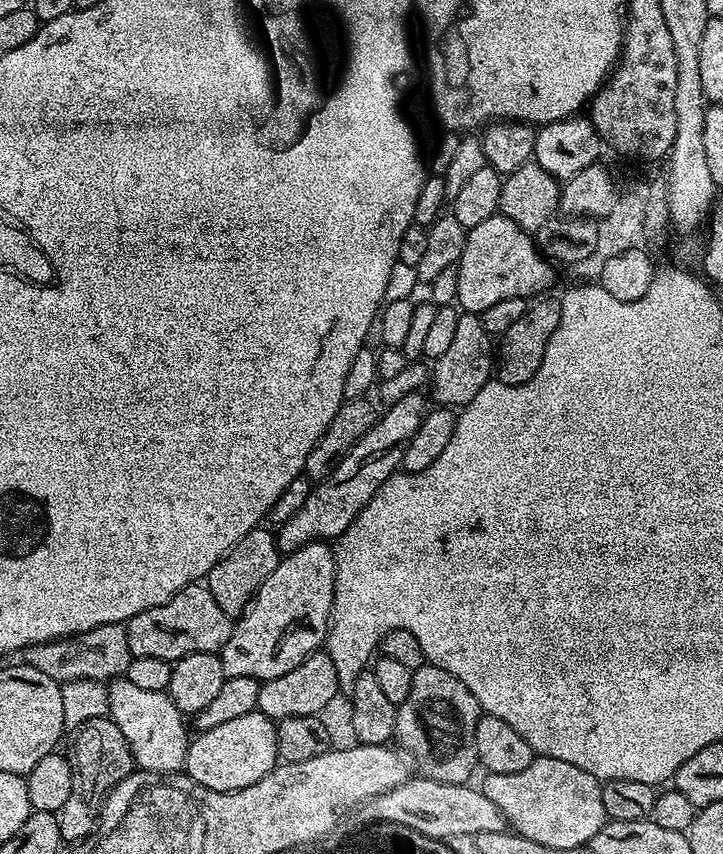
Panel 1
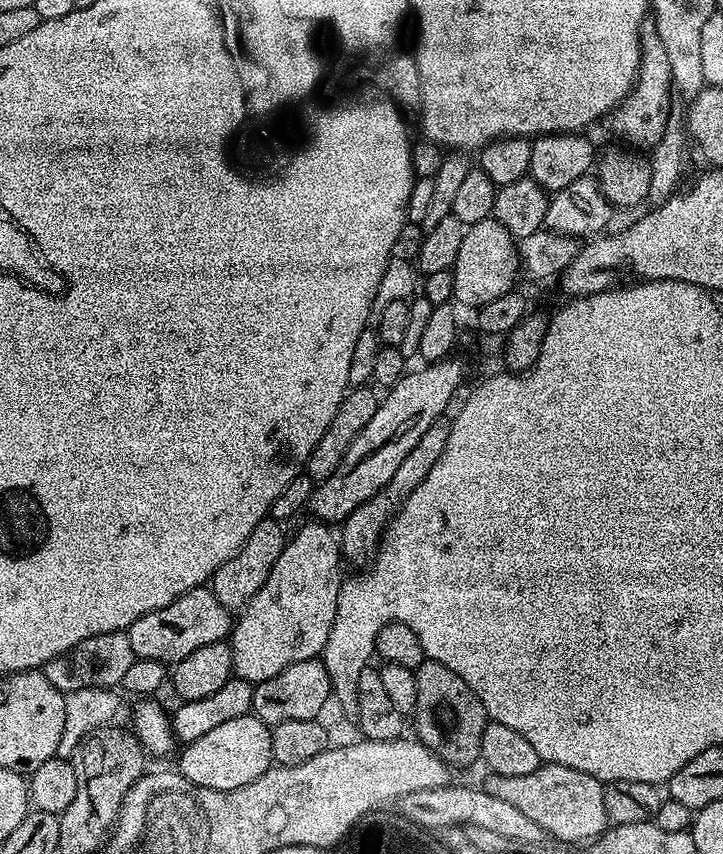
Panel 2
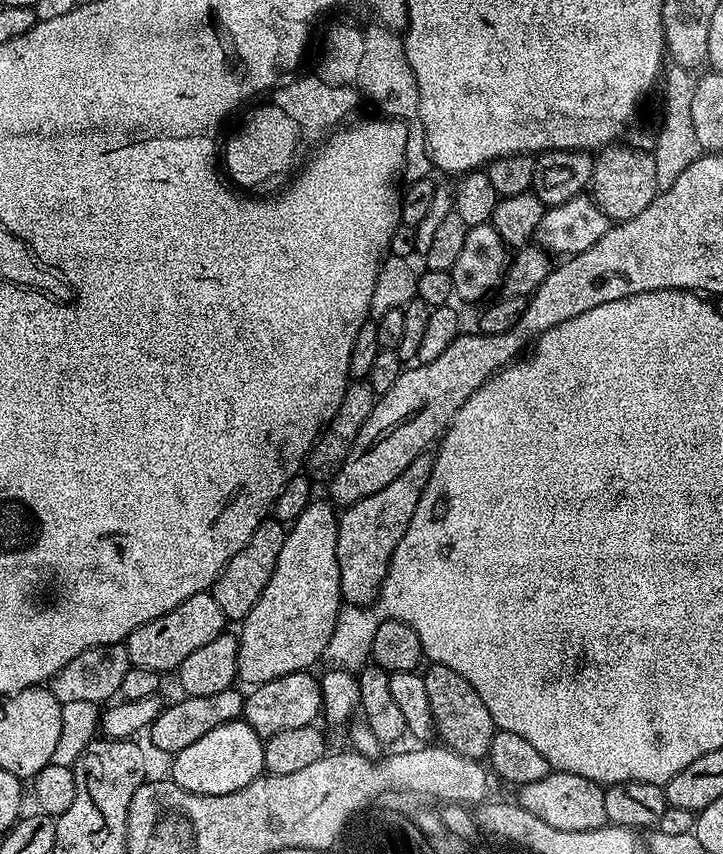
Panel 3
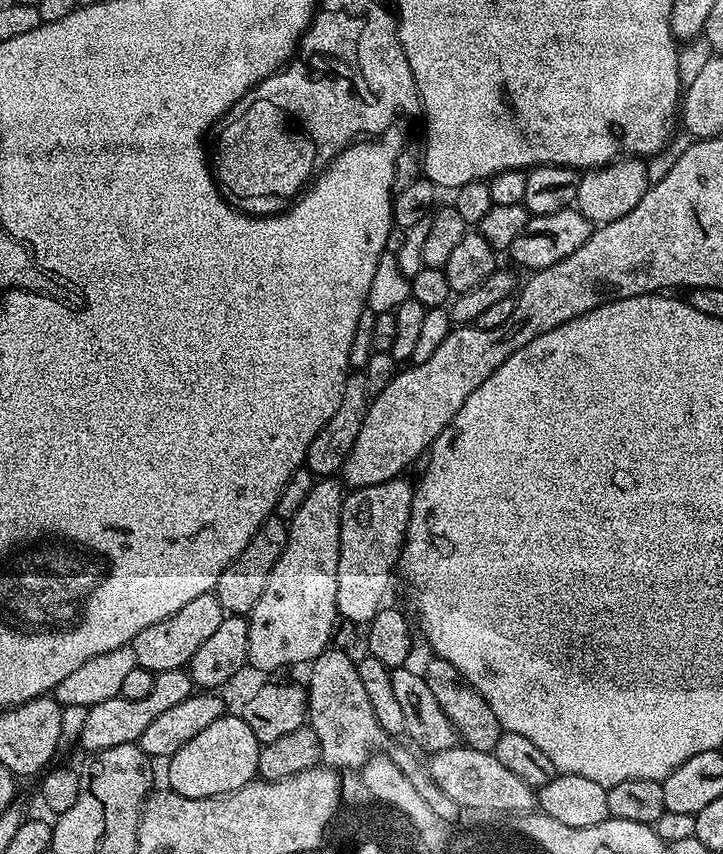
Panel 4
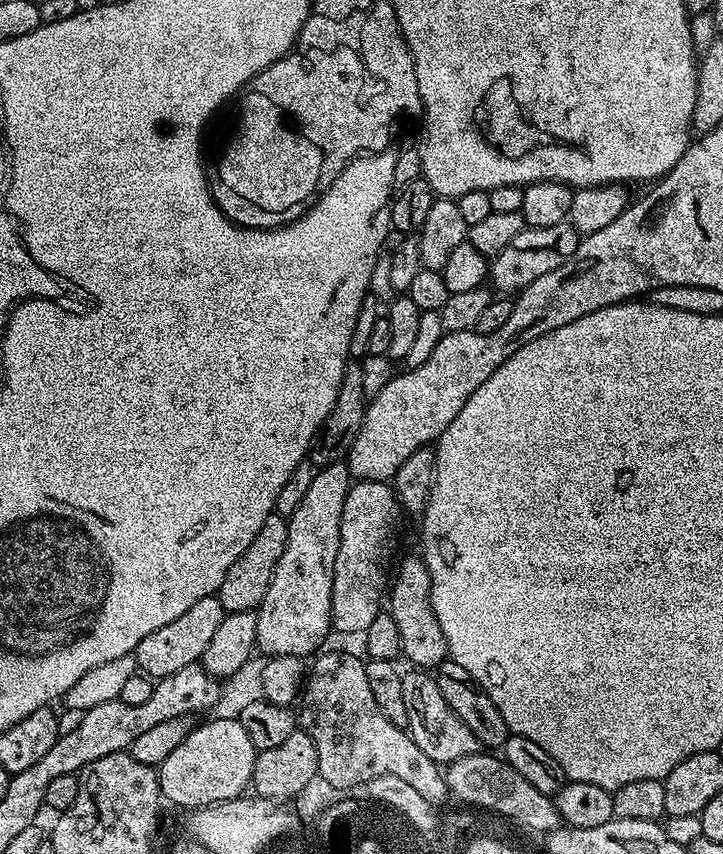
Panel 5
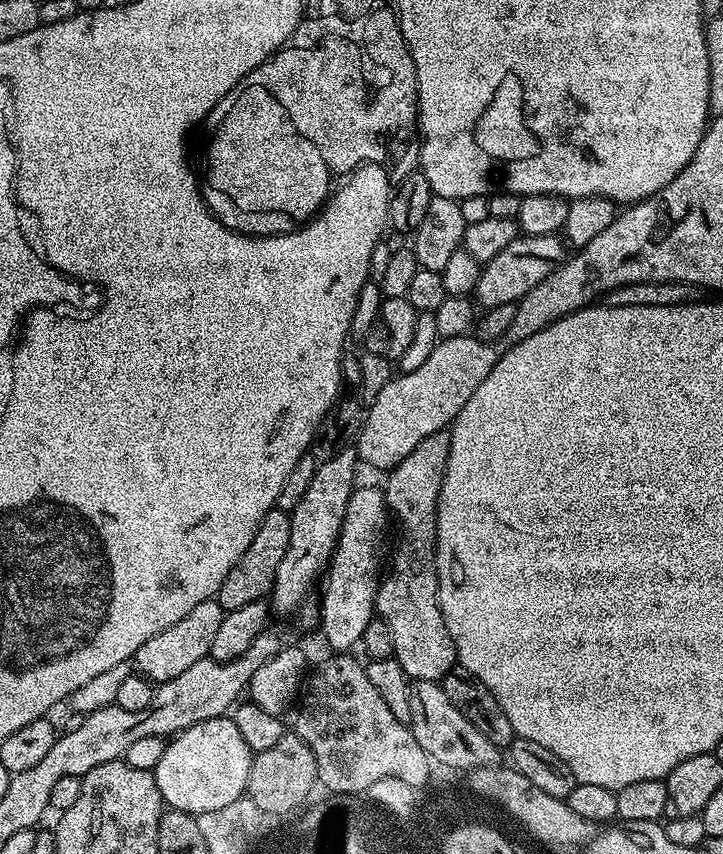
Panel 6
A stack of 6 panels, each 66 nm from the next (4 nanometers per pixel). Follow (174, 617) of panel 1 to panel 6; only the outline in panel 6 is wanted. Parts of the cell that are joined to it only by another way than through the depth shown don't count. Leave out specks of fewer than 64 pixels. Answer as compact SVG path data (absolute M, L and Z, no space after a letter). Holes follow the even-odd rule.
M215 598L198 602L198 606L194 606L194 610L190 610L190 614L185 614L179 622L174 622L174 626L166 626L166 630L154 634L154 638L146 638L146 642L138 646L134 657L135 671L157 685L162 685L178 678L178 674L184 673L189 666L194 666L194 662L209 659L208 651L216 632L222 626L224 614L224 607Z

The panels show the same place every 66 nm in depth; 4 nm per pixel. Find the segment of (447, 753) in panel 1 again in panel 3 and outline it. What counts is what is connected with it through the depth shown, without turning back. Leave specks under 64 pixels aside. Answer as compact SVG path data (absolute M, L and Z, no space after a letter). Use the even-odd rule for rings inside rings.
M429 663L427 667L423 669L422 675L426 686L426 698L430 698L432 707L432 727L435 735L441 736L444 739L441 741L458 754L471 760L483 761L490 750L490 742L494 742L494 734L498 730L490 710L486 710L486 702L482 702L482 698L478 698L478 690L474 690L474 686L470 686L470 682L466 682L466 678L462 678L462 674L454 674L454 670L450 670L450 666Z

